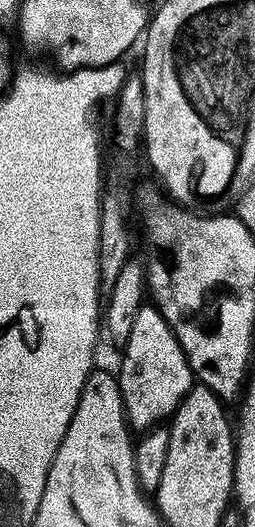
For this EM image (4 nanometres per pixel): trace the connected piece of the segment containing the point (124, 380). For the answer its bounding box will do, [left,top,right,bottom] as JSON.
[118,303,194,431]

